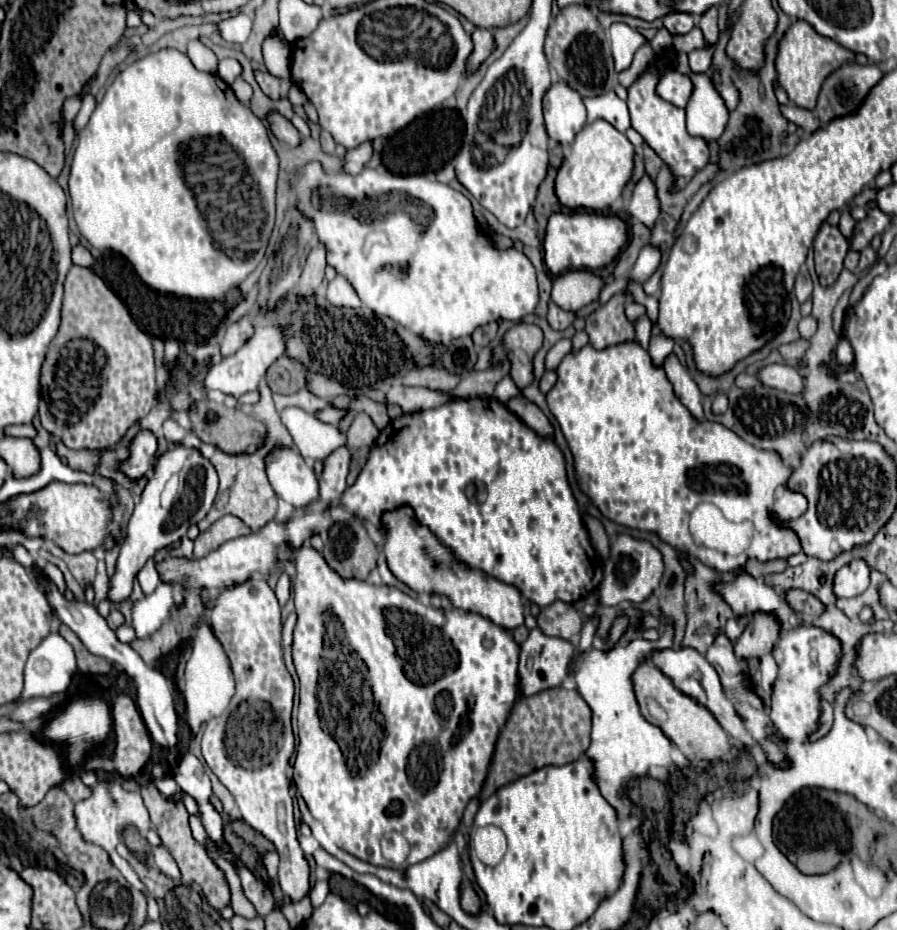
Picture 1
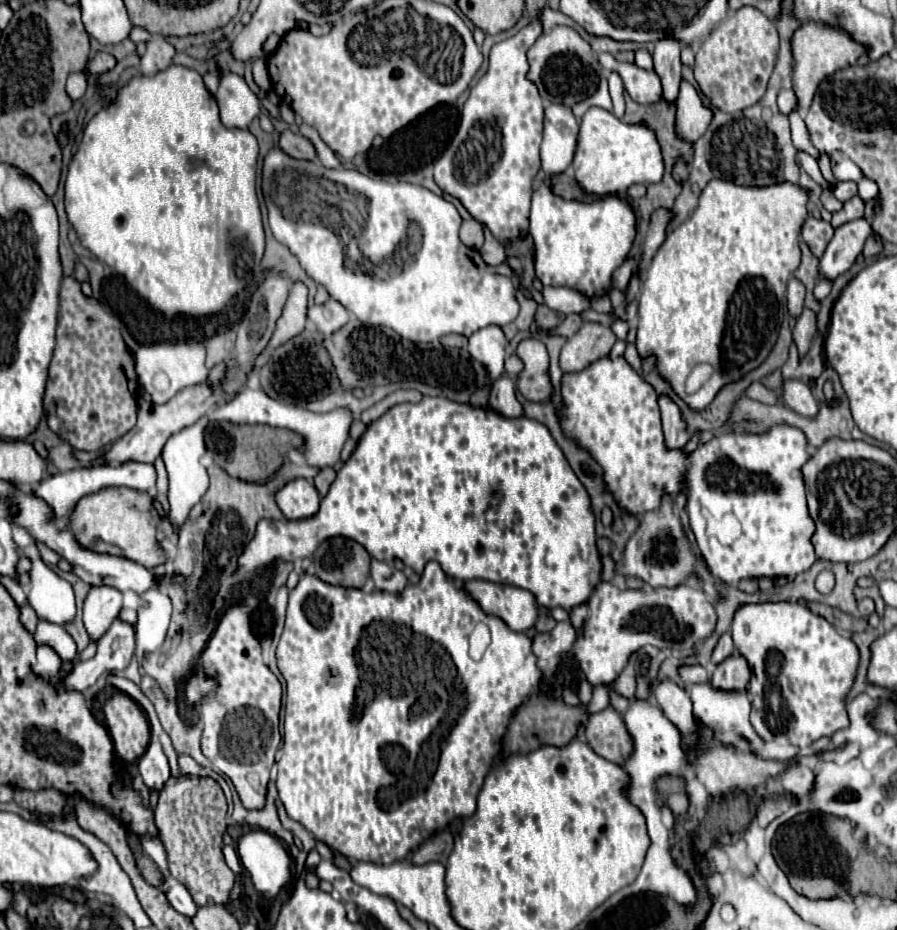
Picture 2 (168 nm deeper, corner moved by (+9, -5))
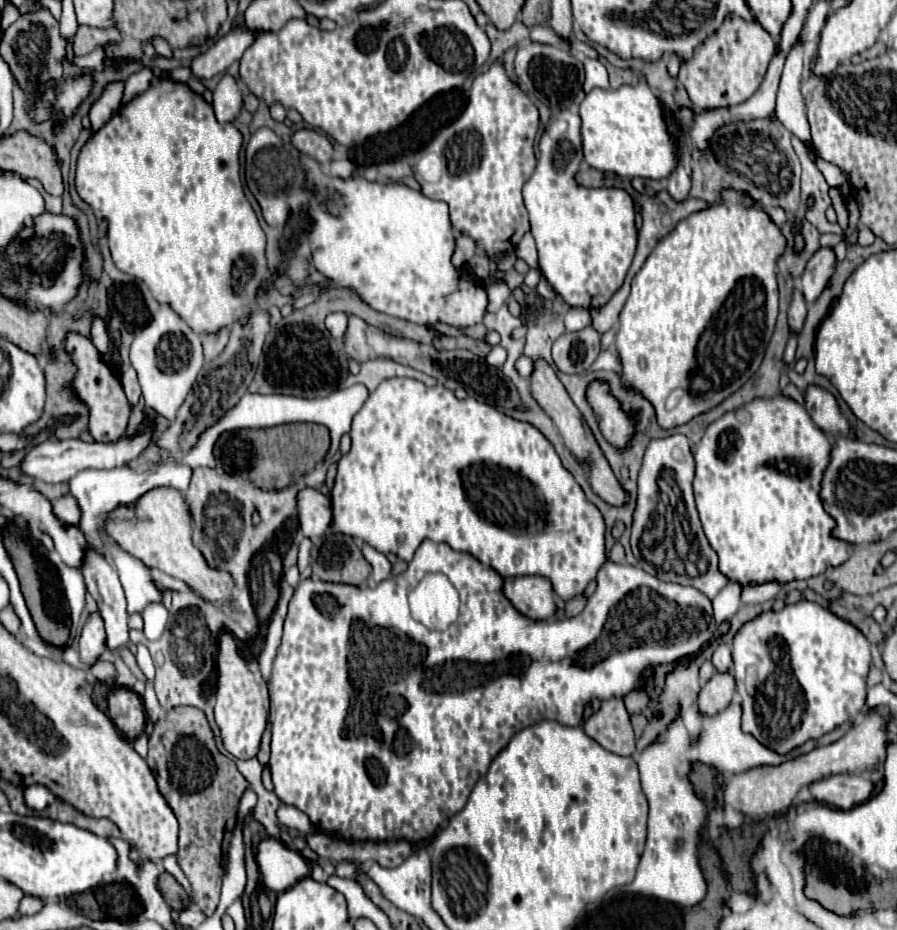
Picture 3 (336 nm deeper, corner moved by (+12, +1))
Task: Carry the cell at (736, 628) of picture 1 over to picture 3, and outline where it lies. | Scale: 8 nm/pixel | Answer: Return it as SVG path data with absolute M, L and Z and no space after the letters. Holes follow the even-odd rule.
M726 643L718 645L718 649L712 655L712 663L718 671L732 671L732 655L730 655L730 647Z

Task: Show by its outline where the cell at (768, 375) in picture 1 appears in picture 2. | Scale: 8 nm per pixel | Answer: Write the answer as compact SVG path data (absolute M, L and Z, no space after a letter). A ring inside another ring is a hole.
M785 381L783 383L783 401L787 407L797 411L803 417L815 417L819 413L819 403L811 393L811 387L803 381Z

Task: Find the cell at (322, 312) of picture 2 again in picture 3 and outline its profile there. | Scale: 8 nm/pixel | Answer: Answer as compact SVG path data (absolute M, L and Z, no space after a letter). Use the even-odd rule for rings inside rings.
M328 313L326 315L326 329L340 343L342 343L342 335L344 335L344 329L346 329L346 321L348 321L348 315L346 313Z

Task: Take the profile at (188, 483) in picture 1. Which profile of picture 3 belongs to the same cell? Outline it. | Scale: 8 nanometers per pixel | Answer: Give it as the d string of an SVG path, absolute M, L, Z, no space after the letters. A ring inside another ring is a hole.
M96 611L88 617L82 635L80 635L80 661L82 665L94 665L98 655L106 649L106 635L104 635L104 619Z

